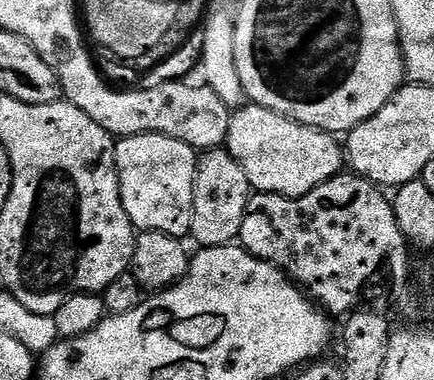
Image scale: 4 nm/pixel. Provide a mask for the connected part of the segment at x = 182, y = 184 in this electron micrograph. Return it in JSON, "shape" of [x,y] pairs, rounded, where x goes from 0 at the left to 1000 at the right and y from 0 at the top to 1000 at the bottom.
{"shape":[[[290,355],[267,368],[274,508],[283,550],[318,611],[355,608],[378,618],[426,624],[440,603],[440,561],[449,529],[449,466],[456,400],[440,382],[382,355]]]}

